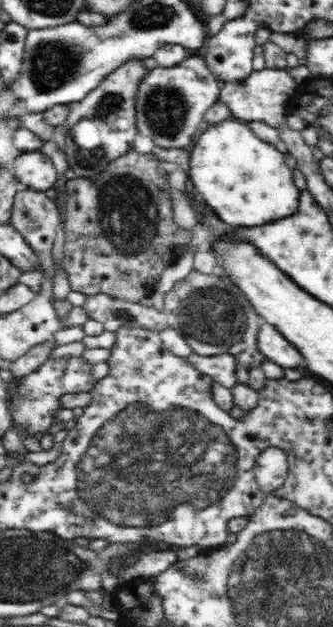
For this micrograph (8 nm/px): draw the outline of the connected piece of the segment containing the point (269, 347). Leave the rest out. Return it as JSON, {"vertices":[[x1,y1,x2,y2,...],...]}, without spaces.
{"vertices":[[263,322,258,331,258,349,269,360,277,363,282,368,304,369,306,359,301,352,283,337,277,327]]}

